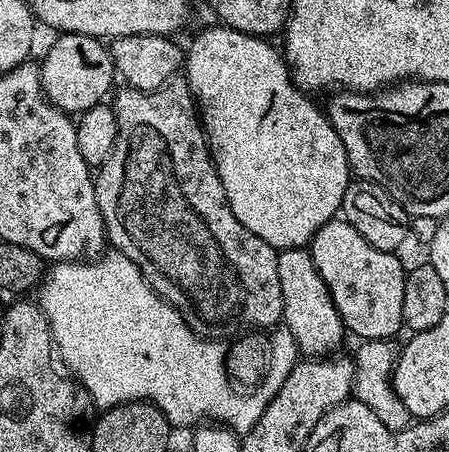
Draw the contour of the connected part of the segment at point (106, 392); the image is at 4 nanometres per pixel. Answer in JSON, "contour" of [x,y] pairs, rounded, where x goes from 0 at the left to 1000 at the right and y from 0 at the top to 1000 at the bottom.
{"contour":[[[261,558],[229,560],[207,575],[118,582],[100,600],[82,635],[82,650],[82,675],[91,677],[94,695],[107,708],[120,772],[136,808],[198,867],[212,900],[243,903],[278,889],[334,889],[356,903],[356,912],[365,912],[388,947],[432,947],[461,934],[510,942],[532,965],[550,960],[570,929],[588,920],[588,903],[597,903],[615,867],[624,867],[633,841],[641,841],[650,814],[659,814],[668,799],[659,743],[650,743],[637,719],[621,719],[599,741],[592,830],[555,867],[532,867],[512,825],[503,821],[506,768],[492,754],[445,746],[405,706],[403,690],[381,668],[363,664],[330,628],[330,619],[321,619],[312,591],[285,575],[285,566]]]}

